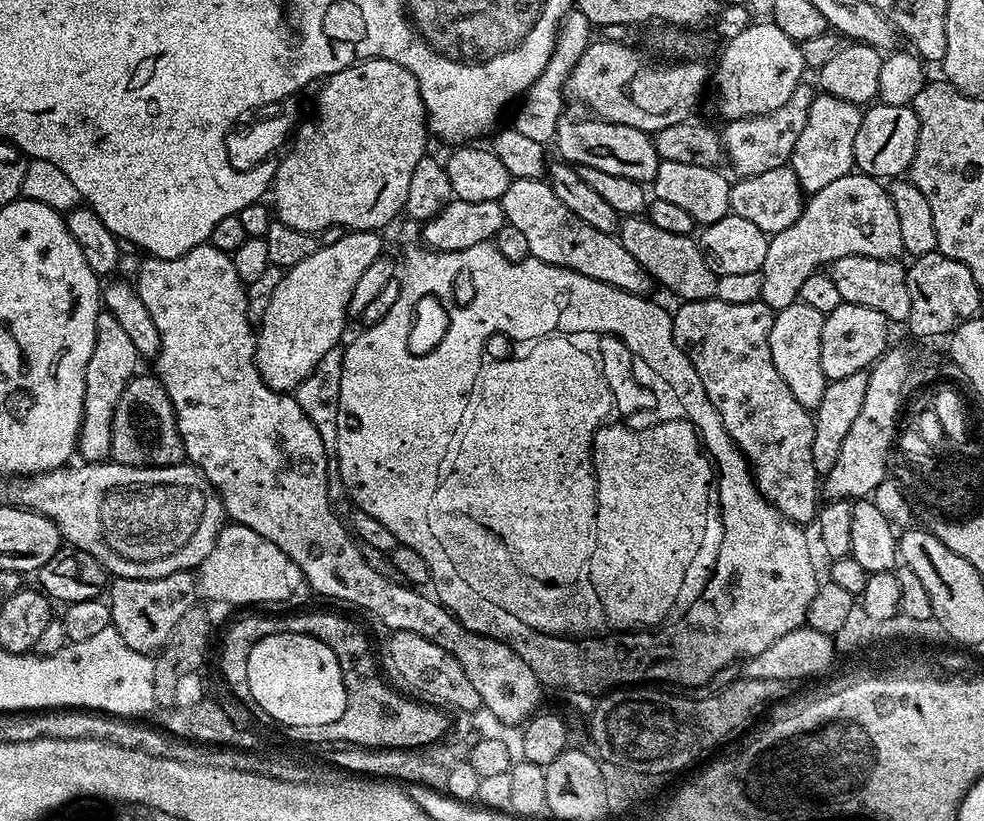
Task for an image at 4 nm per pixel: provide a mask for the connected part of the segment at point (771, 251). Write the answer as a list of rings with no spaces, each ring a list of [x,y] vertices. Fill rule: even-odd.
[[[853,170],[847,176],[830,182],[830,186],[822,186],[822,190],[811,193],[807,197],[799,218],[786,230],[775,233],[766,246],[766,262],[762,262],[762,294],[760,299],[773,310],[790,306],[794,302],[794,290],[799,290],[802,282],[810,278],[814,271],[830,266],[833,261],[846,256],[869,256],[879,260],[894,260],[904,252],[902,233],[898,226],[898,213],[894,210],[891,191],[884,188],[879,179],[865,176],[859,170]]]

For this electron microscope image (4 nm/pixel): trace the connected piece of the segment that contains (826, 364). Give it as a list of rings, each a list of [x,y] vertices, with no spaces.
[[[840,303],[833,312],[827,313],[822,326],[822,370],[826,378],[837,380],[868,369],[889,347],[890,321],[870,306]]]

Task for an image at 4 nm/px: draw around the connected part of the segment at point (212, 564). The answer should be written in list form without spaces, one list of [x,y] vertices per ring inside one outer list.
[[[228,522],[220,529],[214,550],[210,550],[200,563],[198,592],[203,599],[205,596],[208,600],[221,600],[224,604],[280,604],[291,596],[309,595],[310,589],[302,570],[278,546],[250,530],[250,526]]]

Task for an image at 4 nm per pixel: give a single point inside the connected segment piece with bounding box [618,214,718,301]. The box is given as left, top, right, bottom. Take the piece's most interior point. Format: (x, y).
(675, 261)

